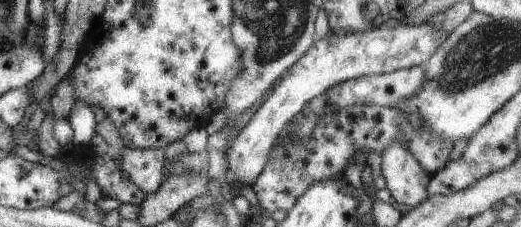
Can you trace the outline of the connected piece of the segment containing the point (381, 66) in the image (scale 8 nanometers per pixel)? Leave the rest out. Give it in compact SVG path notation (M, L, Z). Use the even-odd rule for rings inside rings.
M426 22L419 25L394 23L360 33L344 36L330 34L328 38L317 39L291 67L287 68L282 81L275 85L272 94L227 150L227 179L225 181L227 194L223 195L224 203L233 204L233 201L241 195L239 190L243 186L253 189L269 160L269 153L279 135L291 119L301 112L302 106L307 101L326 92L331 86L348 79L383 75L398 69L426 64L448 37L448 32L444 32L442 27L438 28Z

